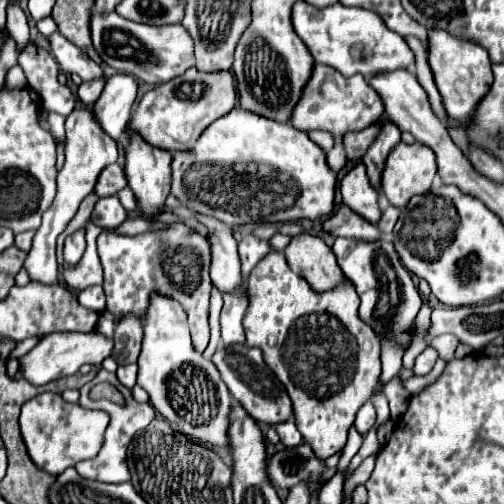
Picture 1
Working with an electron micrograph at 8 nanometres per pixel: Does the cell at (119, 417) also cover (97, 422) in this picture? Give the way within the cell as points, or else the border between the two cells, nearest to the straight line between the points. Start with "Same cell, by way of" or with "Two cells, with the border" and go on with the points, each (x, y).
Two cells, with the border (75, 467), (82, 461), (94, 459), (101, 452), (104, 446), (104, 435), (110, 424), (110, 414), (107, 411), (86, 409), (79, 403)

